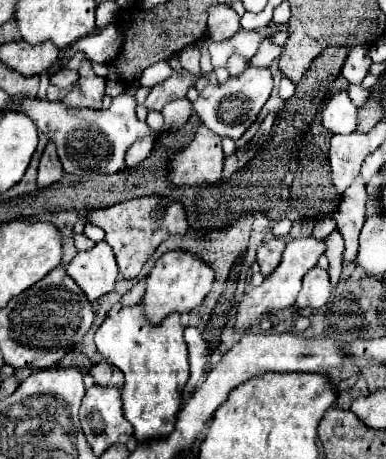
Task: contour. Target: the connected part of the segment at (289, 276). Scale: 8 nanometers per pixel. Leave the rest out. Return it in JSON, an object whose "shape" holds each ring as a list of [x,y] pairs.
{"shape":[[[303,237],[303,239],[293,239],[287,243],[285,251],[283,251],[283,261],[281,265],[275,269],[273,275],[269,275],[259,287],[255,287],[251,293],[247,293],[239,305],[239,311],[237,311],[237,329],[243,329],[243,331],[249,331],[261,317],[263,313],[269,313],[271,309],[285,309],[289,305],[295,303],[297,299],[297,293],[301,291],[301,279],[305,277],[307,271],[311,271],[319,257],[325,255],[327,247],[323,241],[315,239],[315,237]]]}

